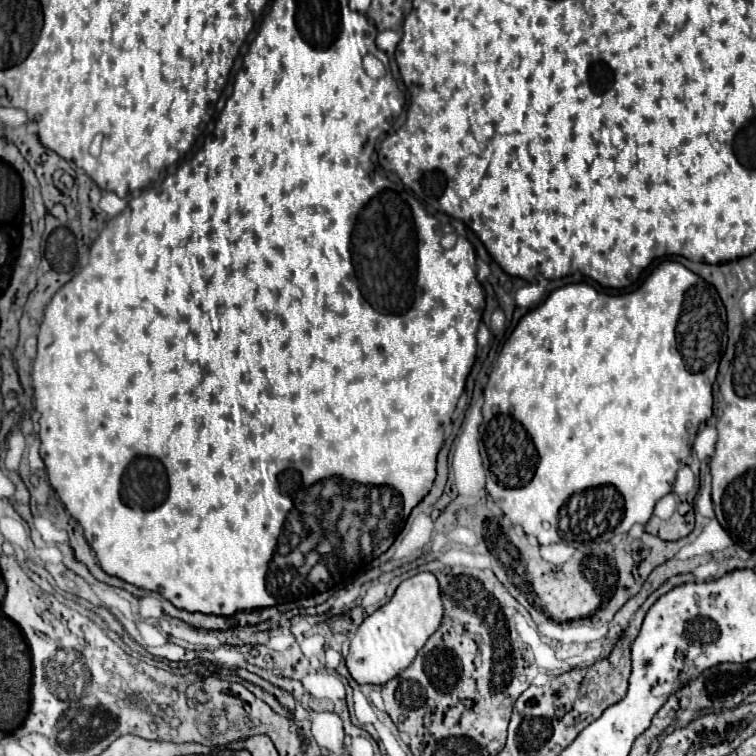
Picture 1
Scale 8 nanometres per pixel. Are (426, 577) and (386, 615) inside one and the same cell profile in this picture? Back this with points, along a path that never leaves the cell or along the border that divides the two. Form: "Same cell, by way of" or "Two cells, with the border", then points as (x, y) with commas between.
Same cell, by way of (410, 595)

